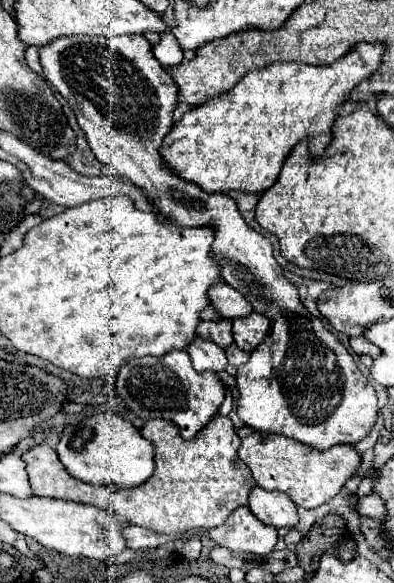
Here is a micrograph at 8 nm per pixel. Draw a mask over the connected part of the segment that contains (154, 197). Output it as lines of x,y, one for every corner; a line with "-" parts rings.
88,35
60,37
40,47
40,63
44,69
44,77
58,89
58,93
70,103
72,111
76,113
78,125
86,133
88,145
94,155
102,163
114,167
120,177
130,179
136,187
146,191
150,203
158,207
160,213
170,215
178,225
214,227
216,239
212,243
212,255
222,267
224,281
240,291
246,299
252,299
252,307
256,313
262,313
270,319
268,337
250,353
250,361
238,367
236,373
240,391
238,417
244,421
244,425
264,433
280,433
292,437
320,451
336,443
354,445
364,439
376,421
376,391
370,379
356,367
352,355
338,341
338,337
324,327
322,319
308,313
308,309
300,303
296,287
284,277
280,265
272,255
270,241
262,233
246,225
232,197
228,197
226,193
206,193
196,183
178,179
178,175
164,165
158,149
174,125
172,115
178,105
178,87
152,55
152,45
148,43
148,39
142,35
120,35
118,39

